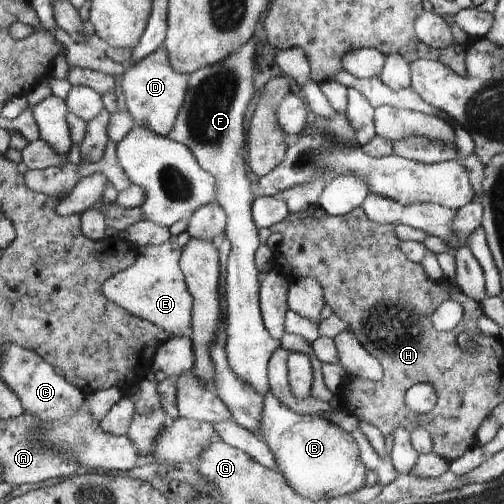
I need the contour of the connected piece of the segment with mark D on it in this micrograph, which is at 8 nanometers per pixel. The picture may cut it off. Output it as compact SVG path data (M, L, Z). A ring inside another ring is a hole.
M157 49L141 62L127 66L120 86L126 108L133 115L137 126L148 128L164 137L169 137L174 132L180 110L186 102L186 94L190 90L190 75L176 71L167 49Z

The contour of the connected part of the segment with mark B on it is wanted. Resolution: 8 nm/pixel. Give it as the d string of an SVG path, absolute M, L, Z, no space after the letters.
M267 391L262 398L259 430L272 450L278 471L293 490L311 500L332 499L365 487L366 468L359 458L358 446L348 432L323 417L306 417L282 406Z

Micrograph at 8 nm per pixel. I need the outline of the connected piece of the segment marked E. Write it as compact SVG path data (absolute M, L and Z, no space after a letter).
M176 242L138 247L138 258L133 266L118 272L104 286L107 298L133 315L161 327L175 337L191 326L191 291L186 283L180 260L184 247Z

